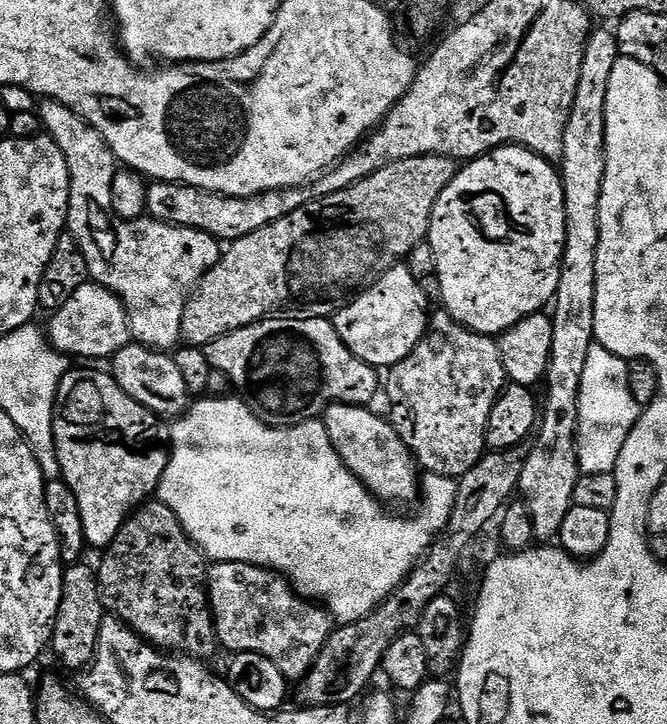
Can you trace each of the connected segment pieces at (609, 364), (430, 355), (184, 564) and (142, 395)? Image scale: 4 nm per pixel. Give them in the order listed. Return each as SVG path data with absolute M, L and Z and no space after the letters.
M593 343L592 349L586 354L586 368L582 370L582 384L580 386L580 393L578 394L578 420L576 422L576 458L580 463L580 471L583 474L602 474L603 472L615 473L616 459L622 450L622 446L626 442L628 432L632 428L634 420L633 417L628 417L628 404L630 405L630 397L628 394L628 361L610 354L610 350L606 350L601 344Z
M437 310L431 313L428 331L418 346L414 346L414 350L410 350L402 362L387 369L382 380L382 396L388 399L392 407L386 412L387 419L394 426L398 438L402 438L402 442L412 451L417 465L433 476L459 478L466 475L485 455L486 422L505 383L499 343L491 336L483 336L462 327L449 312Z
M159 502L141 504L124 521L124 525L101 556L104 557L100 560L100 572L98 568L100 603L111 615L161 650L191 654L197 658L209 658L208 656L215 654L218 641L206 593L206 560L184 532L174 510Z
M130 342L126 347L119 348L110 357L110 375L142 406L146 406L156 417L172 416L179 418L190 407L190 394L186 390L186 382L178 371L175 359L167 351L146 348L143 344Z

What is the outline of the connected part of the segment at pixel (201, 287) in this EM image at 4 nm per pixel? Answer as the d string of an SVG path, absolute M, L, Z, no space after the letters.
M415 156L414 158L392 160L390 166L382 166L382 170L362 178L356 184L346 186L346 190L338 190L334 194L318 196L315 200L303 204L298 210L286 214L286 218L282 218L270 226L262 226L258 230L254 230L254 234L246 234L240 240L231 241L223 249L220 261L204 273L200 283L192 289L188 299L185 300L180 322L181 341L188 346L206 346L211 340L216 340L218 337L226 335L227 332L244 328L248 324L253 324L256 320L271 317L273 314L283 313L280 312L283 308L308 308L304 310L312 314L327 313L327 308L332 308L331 310L339 309L353 293L363 289L373 277L383 272L384 269L393 267L397 262L408 258L404 256L410 255L419 244L423 245L427 241L428 227L430 226L434 206L438 202L442 190L446 190L446 186L454 179L457 171L457 161L453 160L451 156Z

